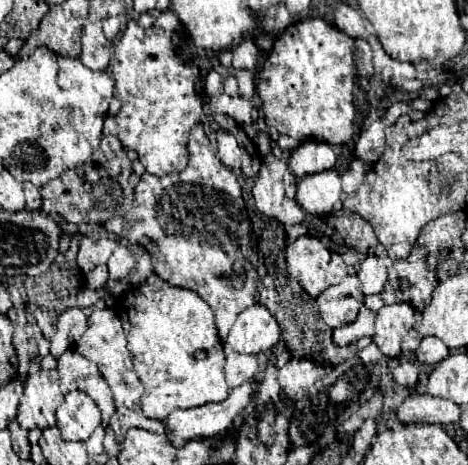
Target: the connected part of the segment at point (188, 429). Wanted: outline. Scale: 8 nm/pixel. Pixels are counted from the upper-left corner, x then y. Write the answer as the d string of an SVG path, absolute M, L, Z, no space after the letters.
M243 383L235 389L229 391L227 399L221 403L207 403L201 407L193 407L193 409L177 409L173 411L167 419L165 419L165 431L167 431L167 439L173 447L183 447L187 441L195 441L195 439L219 439L223 437L223 433L229 431L233 419L249 405L253 393L257 391L255 383Z

